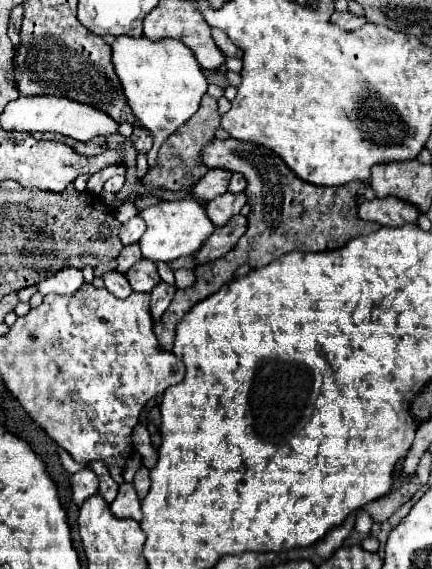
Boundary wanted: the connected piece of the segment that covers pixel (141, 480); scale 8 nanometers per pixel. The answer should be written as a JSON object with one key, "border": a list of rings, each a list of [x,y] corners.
{"border":[[[139,468],[139,470],[137,470],[135,480],[133,480],[133,486],[135,486],[135,490],[137,490],[137,496],[139,496],[139,498],[147,496],[149,486],[151,486],[151,482],[149,482],[149,470],[147,470],[147,468]]]}

